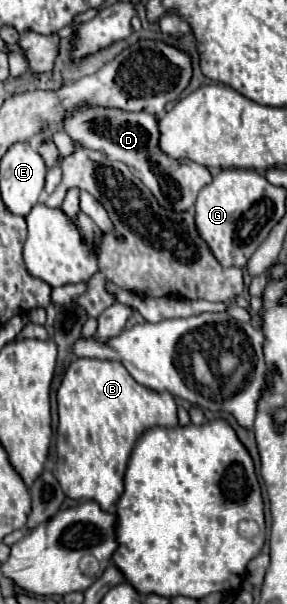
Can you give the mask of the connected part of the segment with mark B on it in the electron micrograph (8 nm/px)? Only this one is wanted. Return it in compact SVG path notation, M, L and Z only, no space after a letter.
M79 358L73 360L65 372L61 388L56 395L59 406L59 428L55 439L53 454L56 466L53 470L63 492L73 500L95 500L101 510L109 510L123 492L123 474L131 450L145 430L153 426L177 426L177 404L169 392L157 394L137 384L121 362L97 360L97 358Z

